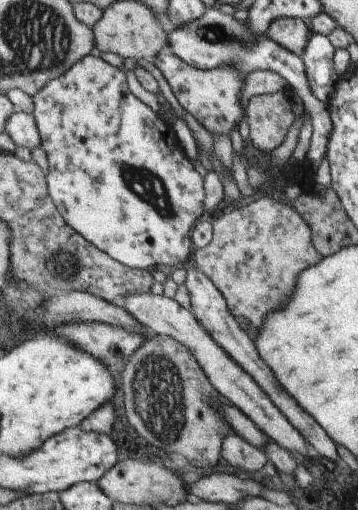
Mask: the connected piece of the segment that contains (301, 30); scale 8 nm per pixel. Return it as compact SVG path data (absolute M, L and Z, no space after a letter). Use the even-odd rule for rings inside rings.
M298 18L277 19L273 21L267 33L275 43L279 43L281 47L289 49L291 53L296 53L299 57L303 57L313 34L309 22Z

